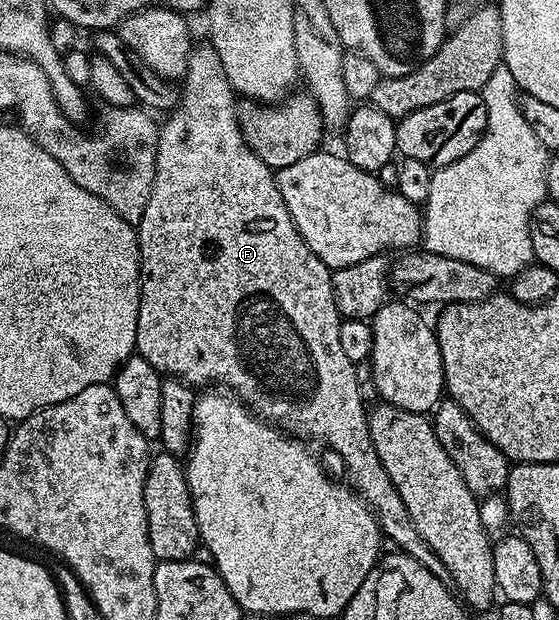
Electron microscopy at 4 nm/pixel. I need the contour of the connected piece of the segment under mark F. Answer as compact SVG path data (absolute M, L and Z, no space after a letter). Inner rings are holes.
M203 42L203 44L194 45L190 52L188 65L186 66L186 74L181 81L181 93L178 97L177 105L166 115L167 120L160 125L157 142L157 162L155 163L155 181L153 182L153 190L149 194L149 202L145 206L145 214L141 218L141 222L137 226L137 235L139 237L139 313L137 314L137 338L135 339L135 352L141 358L145 358L145 362L149 362L149 366L153 366L161 374L166 374L168 377L176 380L183 380L186 384L192 386L200 386L199 384L207 384L203 386L222 386L228 393L234 394L238 400L247 405L248 409L254 415L258 416L260 420L272 425L278 426L282 431L286 432L288 436L296 438L302 438L304 441L312 442L316 440L319 444L324 444L327 448L332 448L337 455L343 459L343 468L347 471L347 477L345 477L346 483L350 487L354 488L355 493L364 500L371 507L371 512L375 516L376 522L379 524L379 531L383 533L384 537L388 541L391 540L396 544L398 551L404 556L413 558L417 562L421 562L421 566L425 566L425 570L429 570L436 576L442 584L451 584L451 575L449 570L445 570L445 562L441 562L441 558L437 558L437 554L433 554L433 550L429 550L429 542L425 542L425 538L421 538L420 532L417 531L417 526L413 526L413 518L409 518L409 510L405 510L405 502L401 502L401 494L397 494L397 486L393 486L393 482L389 482L389 474L385 474L385 466L381 466L381 458L377 458L377 450L373 450L373 438L369 434L369 426L367 421L369 419L368 409L363 409L363 396L359 393L359 376L357 373L357 366L353 362L349 362L349 358L344 353L341 346L341 330L339 329L339 321L341 319L339 311L337 310L337 302L333 298L333 282L331 281L332 269L325 266L325 262L321 262L321 258L317 258L317 254L313 254L313 250L309 250L309 246L305 246L305 242L301 238L301 234L297 230L297 226L293 222L293 218L289 214L289 210L285 206L285 202L281 198L281 190L277 190L277 182L275 181L275 172L265 162L261 162L261 158L257 158L253 154L251 148L244 140L244 136L241 134L239 123L236 118L236 103L237 94L232 87L231 83L225 76L225 68L221 63L221 58L218 57L217 52L210 43Z

